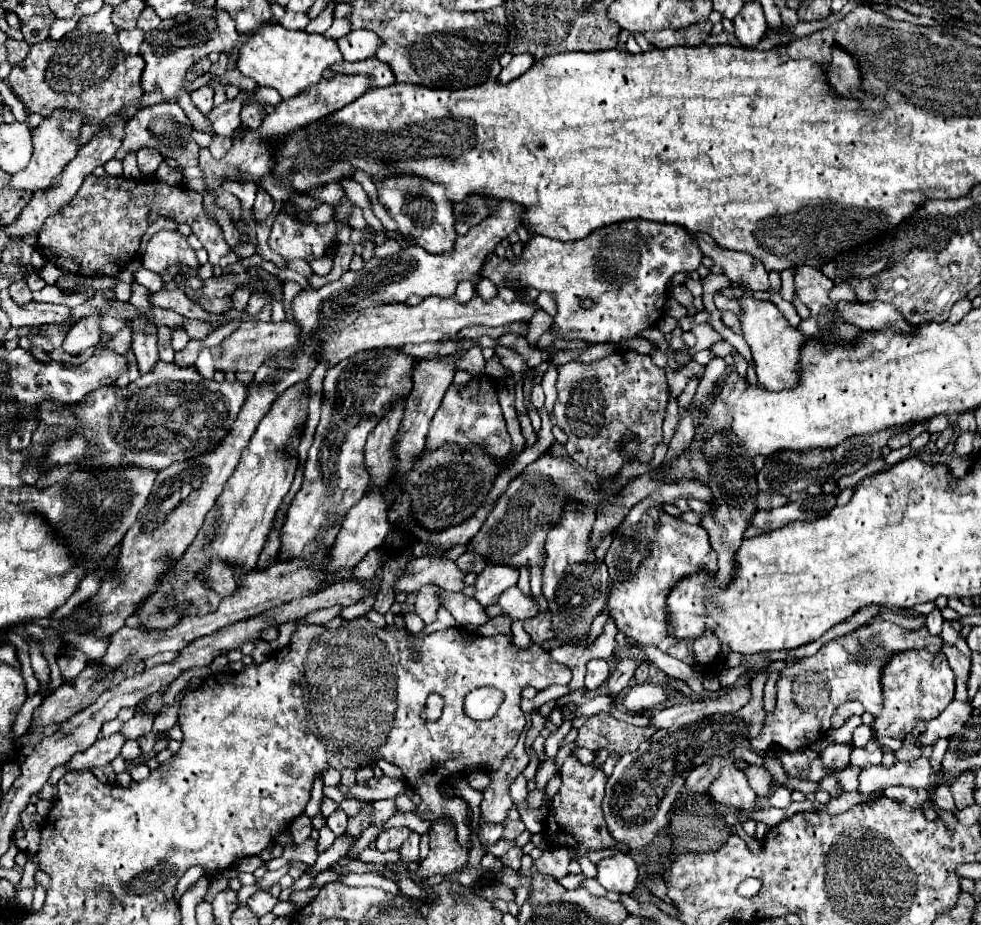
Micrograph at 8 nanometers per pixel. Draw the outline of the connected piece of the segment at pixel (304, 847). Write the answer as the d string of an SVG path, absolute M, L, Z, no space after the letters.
M309 837L301 845L293 845L293 843L287 845L282 856L267 862L266 866L268 870L275 871L287 865L291 859L297 859L297 861L301 861L301 863L305 863L305 865L311 867L311 865L315 865L317 857L319 857L319 853L317 853L317 841Z

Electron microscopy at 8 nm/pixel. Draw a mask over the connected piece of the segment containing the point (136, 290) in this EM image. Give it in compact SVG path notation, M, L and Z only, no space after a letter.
M133 285L133 293L129 299L131 305L135 305L141 313L145 313L151 305L149 305L149 291L143 285Z

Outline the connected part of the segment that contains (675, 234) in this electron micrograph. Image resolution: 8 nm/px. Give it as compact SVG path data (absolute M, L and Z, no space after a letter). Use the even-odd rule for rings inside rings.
M623 221L621 225L609 225L609 229L597 229L597 233L591 233L589 237L581 239L581 241L553 241L549 237L541 237L541 235L533 235L529 245L525 245L523 249L523 255L517 257L517 261L507 261L507 259L499 259L497 255L489 257L489 265L485 265L485 277L491 279L493 283L497 283L497 287L509 287L511 289L519 289L519 287L535 287L539 291L549 291L555 295L555 303L557 303L557 317L555 317L555 325L553 325L553 331L555 331L555 339L583 339L583 341L589 341L589 343L605 343L605 341L613 341L613 343L619 343L621 339L631 339L631 337L637 337L639 331L647 329L647 327L653 327L661 315L663 315L663 295L667 299L667 283L671 281L671 277L679 271L683 273L691 273L691 271L697 271L699 265L701 265L701 249L699 245L693 241L693 237L689 233L685 233L685 229L681 229L681 225L657 225L653 221ZM585 297L593 297L593 309L583 309L581 311L581 301Z

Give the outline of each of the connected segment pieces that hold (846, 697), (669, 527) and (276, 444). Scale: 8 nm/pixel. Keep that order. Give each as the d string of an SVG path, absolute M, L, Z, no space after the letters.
M875 621L869 627L859 627L845 637L829 641L813 657L791 663L781 671L777 681L777 705L773 713L767 713L761 733L755 739L749 737L753 751L765 753L773 749L773 745L785 751L811 747L825 737L829 717L845 701L859 701L869 713L877 715L881 711L881 669L885 661L889 661L889 655L909 647L925 647L939 653L941 637L931 637L927 629L907 631L891 621Z
M663 513L659 517L657 541L653 543L651 555L641 563L639 573L635 579L629 581L614 581L609 587L609 615L613 617L617 629L629 637L635 637L641 645L655 645L663 653L673 655L675 659L691 665L695 663L693 657L693 639L677 639L667 631L667 595L681 579L707 571L709 575L717 573L717 553L709 545L707 531L701 525L689 525Z
M301 381L289 387L273 401L269 413L259 421L259 427L253 433L253 439L249 441L247 449L241 453L241 461L235 473L227 481L219 499L215 501L195 541L189 545L185 555L179 561L175 561L167 577L157 585L155 593L151 593L145 605L141 607L139 617L147 631L167 629L177 625L181 619L181 611L189 605L195 605L201 615L213 613L217 609L219 605L217 593L207 589L197 579L199 569L203 569L211 557L219 555L221 559L233 565L247 563L245 567L249 571L253 571L253 567L257 565L259 553L267 541L267 533L271 531L271 525L275 521L275 513L283 497L287 495L295 475L295 467L299 465L297 435L307 421L307 389L309 389L307 381Z

